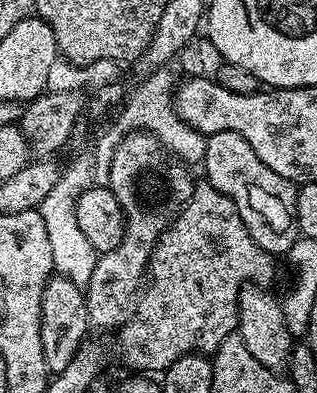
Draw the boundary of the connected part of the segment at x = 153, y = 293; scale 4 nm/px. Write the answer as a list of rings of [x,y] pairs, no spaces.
[[[201,182],[194,187],[193,196],[189,199],[188,204],[173,221],[171,227],[162,234],[161,240],[155,246],[153,256],[149,259],[149,270],[147,273],[147,283],[144,285],[143,291],[140,293],[139,299],[136,301],[132,316],[129,321],[122,324],[117,336],[117,352],[121,355],[121,360],[129,368],[134,368],[137,374],[161,374],[166,368],[169,368],[179,358],[191,356],[194,354],[212,354],[216,352],[218,346],[227,339],[228,336],[237,332],[237,298],[241,295],[242,287],[245,285],[253,286],[269,286],[273,280],[273,264],[270,253],[263,252],[260,246],[251,238],[251,234],[247,230],[247,226],[243,226],[243,222],[237,213],[235,202],[231,202],[231,198],[227,198],[219,190],[215,190],[207,182]]]

